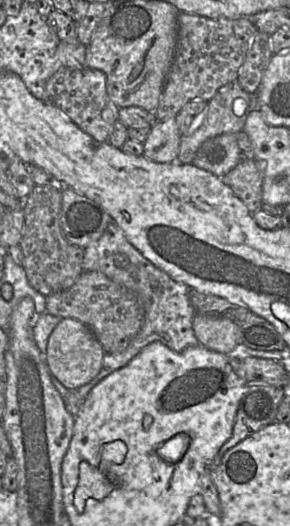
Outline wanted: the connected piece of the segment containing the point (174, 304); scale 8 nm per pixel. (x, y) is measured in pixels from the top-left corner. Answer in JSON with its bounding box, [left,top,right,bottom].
[71,222,200,398]

